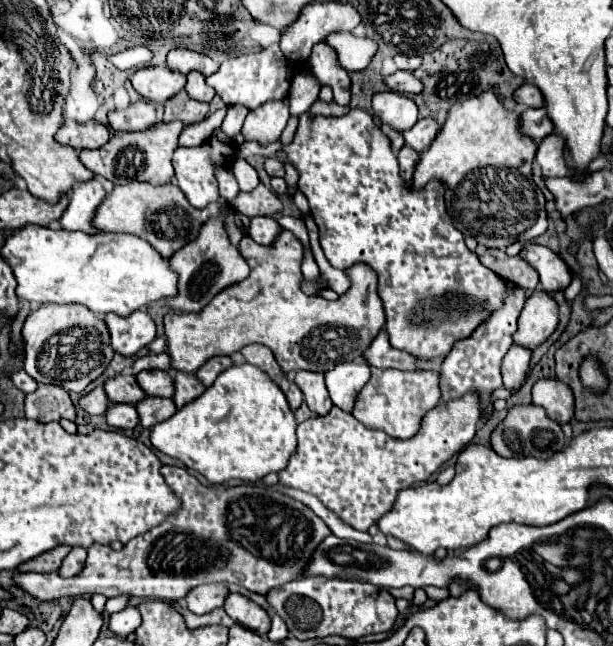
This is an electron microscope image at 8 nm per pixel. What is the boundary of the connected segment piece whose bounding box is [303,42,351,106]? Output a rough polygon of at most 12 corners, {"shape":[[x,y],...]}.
{"shape":[[325,42],[315,44],[303,70],[349,104],[351,80]]}

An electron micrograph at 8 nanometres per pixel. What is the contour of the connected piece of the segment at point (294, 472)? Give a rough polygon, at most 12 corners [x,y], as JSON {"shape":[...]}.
{"shape":[[477,400],[423,416],[407,440],[349,412],[297,426],[279,484],[355,530],[429,480],[477,432]]}

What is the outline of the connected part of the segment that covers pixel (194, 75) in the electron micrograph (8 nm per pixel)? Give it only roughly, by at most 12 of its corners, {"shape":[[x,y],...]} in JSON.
{"shape":[[199,72],[187,74],[185,92],[193,100],[211,102],[213,88]]}

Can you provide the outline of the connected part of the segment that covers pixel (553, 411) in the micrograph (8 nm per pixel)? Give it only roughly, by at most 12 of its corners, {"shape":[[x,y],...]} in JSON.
{"shape":[[555,378],[535,382],[533,404],[557,424],[573,418],[573,392]]}

